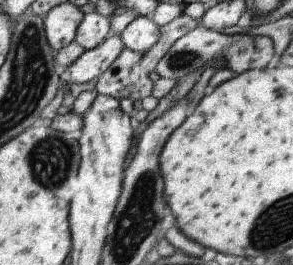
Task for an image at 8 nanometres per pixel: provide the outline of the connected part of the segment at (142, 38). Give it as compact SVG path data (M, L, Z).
M138 16L118 35L121 43L128 50L144 54L158 40L159 27L153 23L152 19Z

